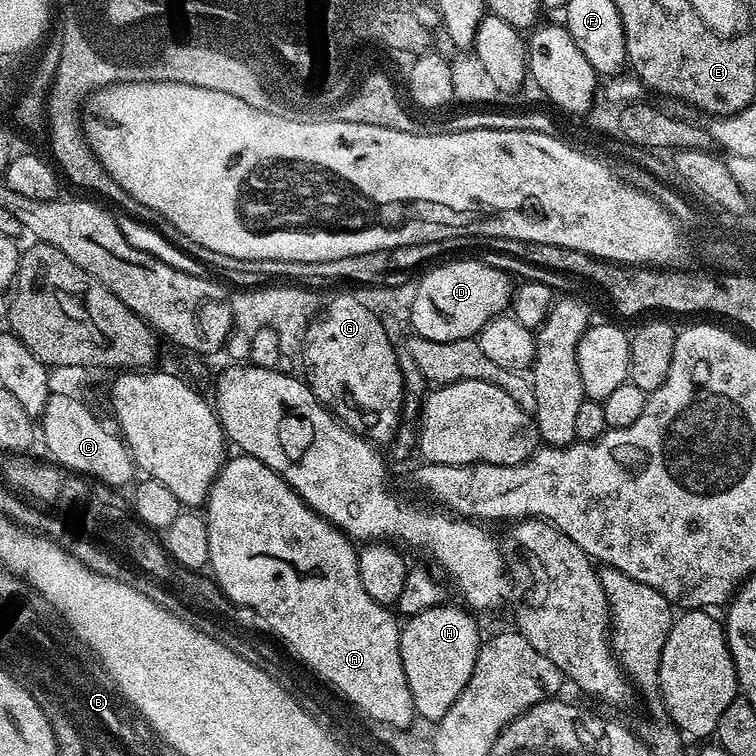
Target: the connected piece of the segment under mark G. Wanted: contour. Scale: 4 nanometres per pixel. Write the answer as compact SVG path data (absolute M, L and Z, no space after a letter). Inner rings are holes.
M356 294L350 296L332 296L329 299L324 316L313 324L312 330L304 334L302 361L308 389L327 406L332 415L337 416L352 431L364 436L377 446L387 445L396 437L400 425L400 411L404 409L404 379L394 358L394 346L386 338L383 319L375 316L359 302Z

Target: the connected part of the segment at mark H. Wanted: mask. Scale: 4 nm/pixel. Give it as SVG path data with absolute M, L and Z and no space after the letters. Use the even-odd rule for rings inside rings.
M445 602L435 604L433 608L423 608L418 614L407 617L400 629L402 670L406 670L406 682L410 682L414 706L418 706L428 716L439 716L451 703L452 696L462 694L466 682L470 682L470 674L474 674L474 662L480 653L482 635L480 636L480 628L476 625L477 617L467 607L459 607L455 608L452 602Z

